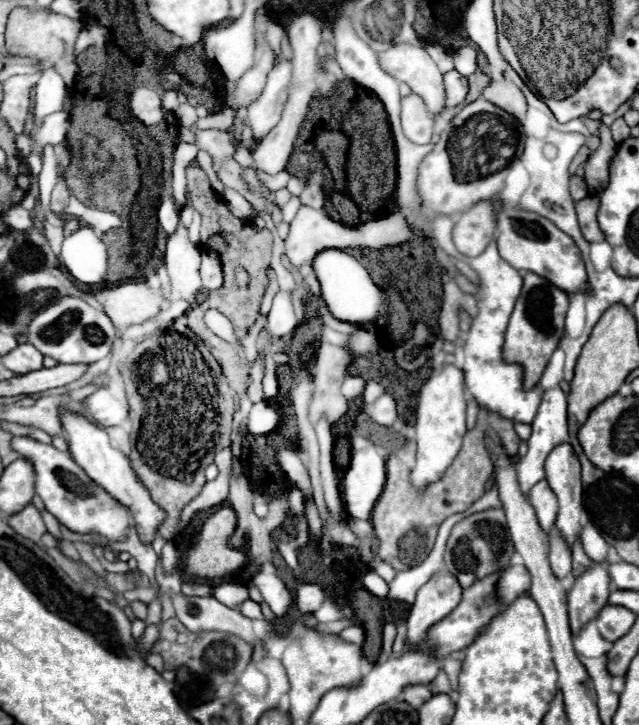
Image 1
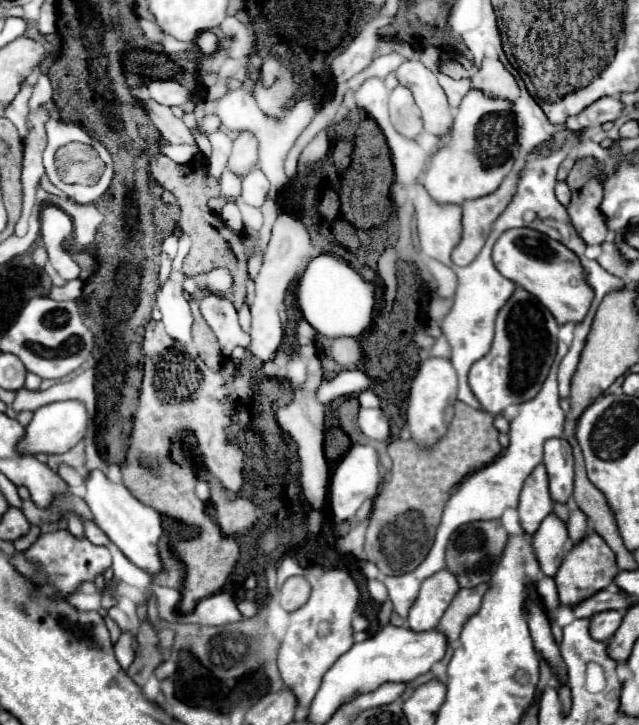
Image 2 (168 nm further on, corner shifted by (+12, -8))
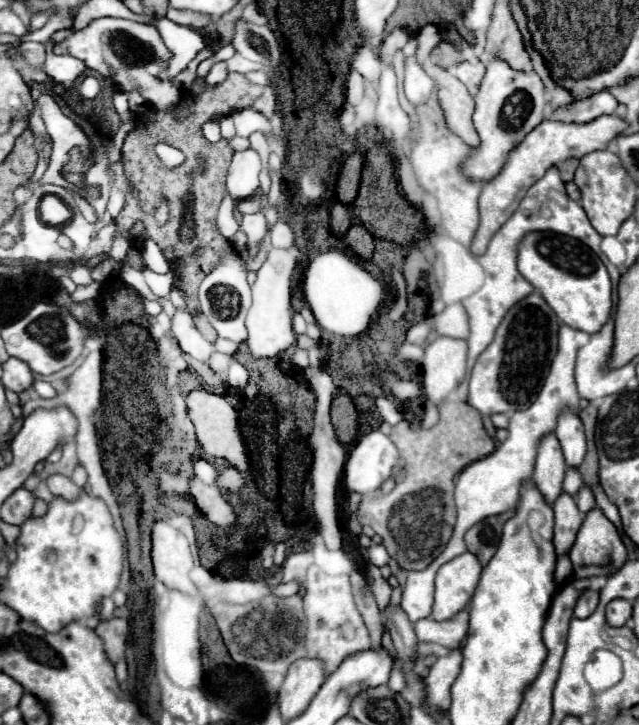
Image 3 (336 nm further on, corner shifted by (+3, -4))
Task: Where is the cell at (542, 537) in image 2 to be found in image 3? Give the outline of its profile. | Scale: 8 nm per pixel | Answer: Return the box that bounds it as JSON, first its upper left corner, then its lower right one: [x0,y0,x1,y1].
[553,491,585,555]

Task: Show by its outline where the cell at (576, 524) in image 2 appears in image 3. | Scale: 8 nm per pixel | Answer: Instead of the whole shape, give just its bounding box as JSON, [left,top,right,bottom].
[575,487,595,513]

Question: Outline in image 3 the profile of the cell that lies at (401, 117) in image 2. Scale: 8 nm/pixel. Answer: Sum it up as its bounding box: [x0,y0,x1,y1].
[403,57,433,105]

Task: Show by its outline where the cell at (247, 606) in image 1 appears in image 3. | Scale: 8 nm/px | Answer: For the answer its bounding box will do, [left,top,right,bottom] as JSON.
[273,581,301,597]

